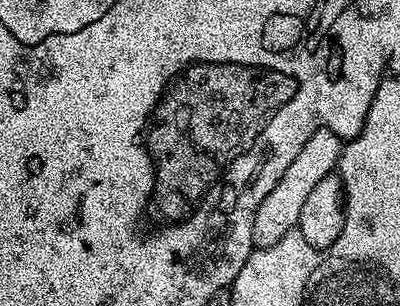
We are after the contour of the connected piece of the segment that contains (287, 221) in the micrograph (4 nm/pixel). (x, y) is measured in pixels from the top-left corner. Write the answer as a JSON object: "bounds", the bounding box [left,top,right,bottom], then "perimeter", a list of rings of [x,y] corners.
{"bounds":[252,127,342,247],"perimeter":[[[326,127],[318,128],[310,137],[310,141],[306,141],[306,145],[302,145],[302,153],[298,153],[298,157],[294,157],[294,161],[290,161],[290,169],[286,169],[286,173],[282,173],[278,185],[274,185],[274,189],[270,189],[270,193],[266,193],[262,205],[258,205],[258,209],[254,213],[252,241],[256,247],[278,245],[278,241],[282,241],[282,237],[286,237],[286,233],[297,230],[299,214],[306,197],[313,192],[318,181],[337,170],[341,150],[342,140]]]}

